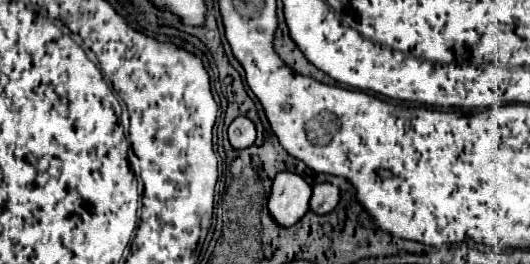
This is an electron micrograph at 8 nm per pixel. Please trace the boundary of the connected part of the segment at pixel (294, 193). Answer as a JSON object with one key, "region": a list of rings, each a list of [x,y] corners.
{"region":[[[279,172],[273,178],[271,194],[267,198],[269,216],[277,220],[283,228],[293,226],[309,210],[311,186],[293,172]]]}

